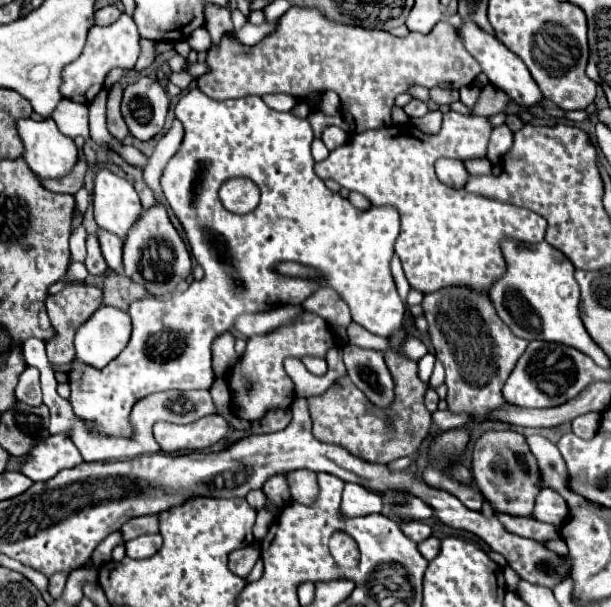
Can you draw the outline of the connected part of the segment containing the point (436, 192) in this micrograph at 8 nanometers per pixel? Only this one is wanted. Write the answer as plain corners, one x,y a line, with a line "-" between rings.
455,111
445,113
443,127
437,135
425,135
409,123
371,129
361,135
353,135
347,141
347,145
337,147
335,151
331,151
331,155
325,161
315,163
315,173
321,179
337,181
347,191
357,191
365,195
375,207
391,205
399,211
401,231
395,241
395,253
399,255
405,277
413,289
427,295
445,287
469,287
475,293
489,295
491,285
497,279
501,279
507,269
507,263
501,251
501,241
513,239
519,243
541,243
545,237
547,221
529,209
505,205
501,201
493,201
467,191
449,191
449,187
437,179
433,165
439,157
463,159
463,161
485,159
491,131
493,131
493,125
489,117
477,117
477,115
467,117

